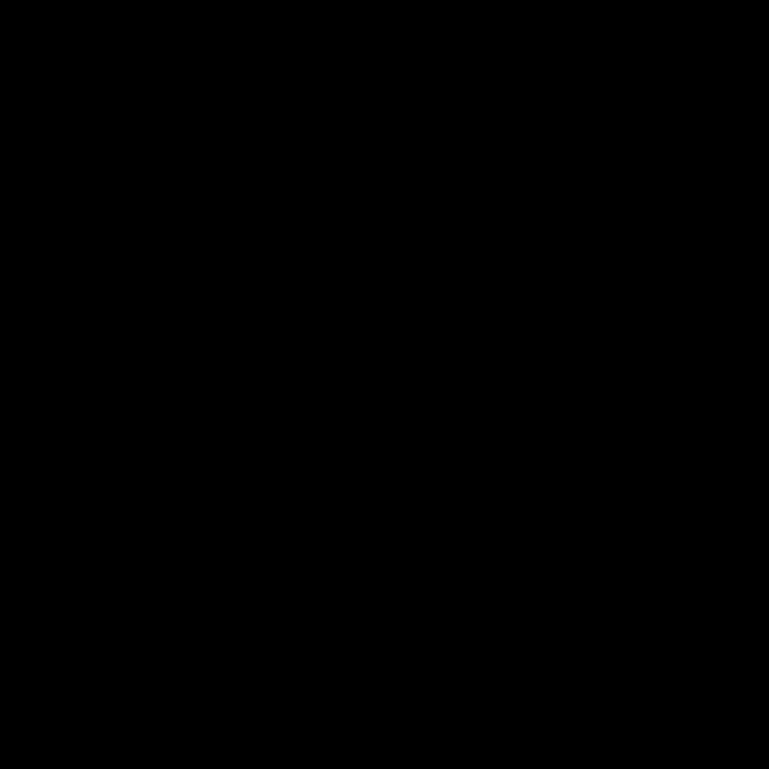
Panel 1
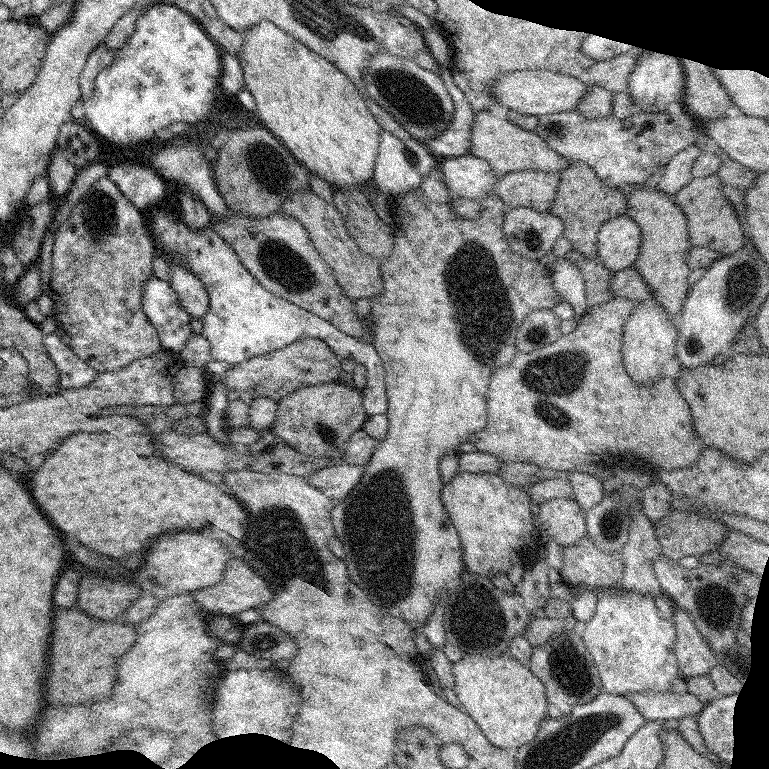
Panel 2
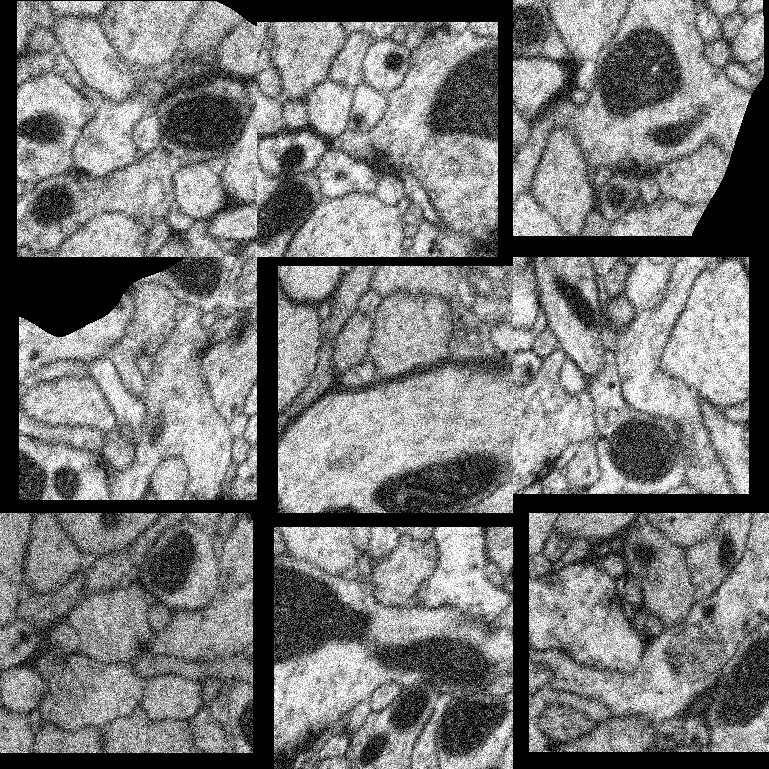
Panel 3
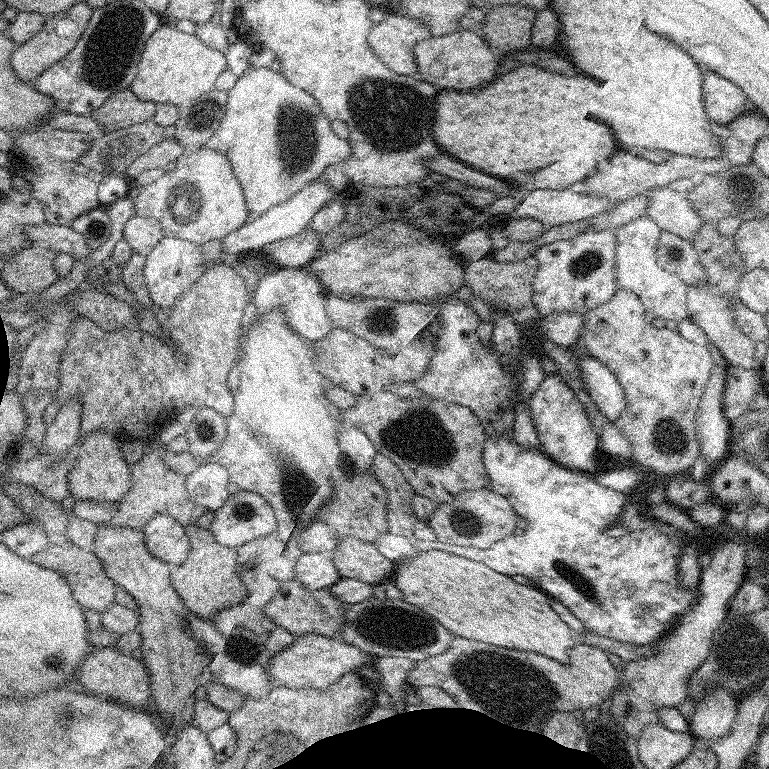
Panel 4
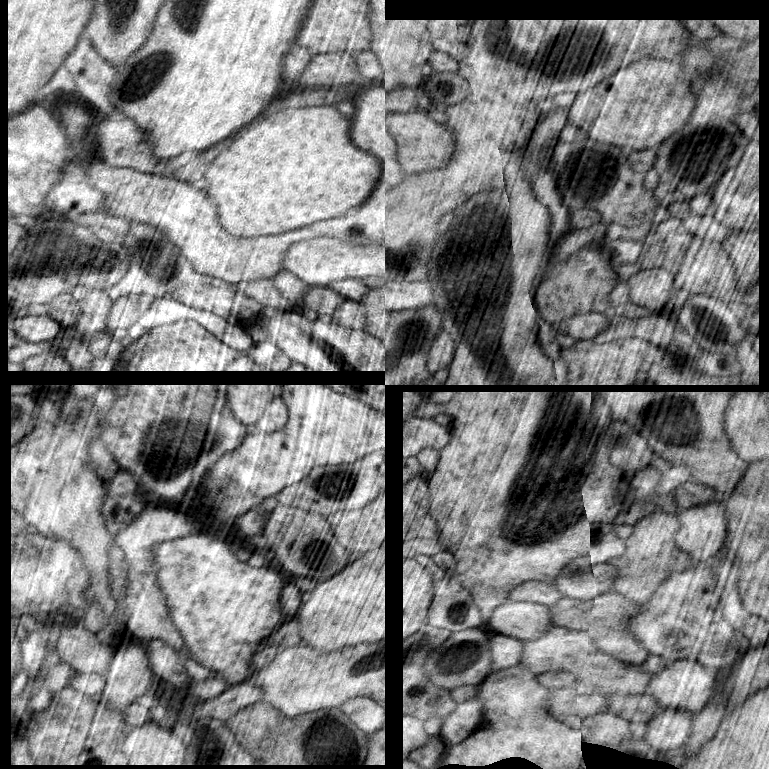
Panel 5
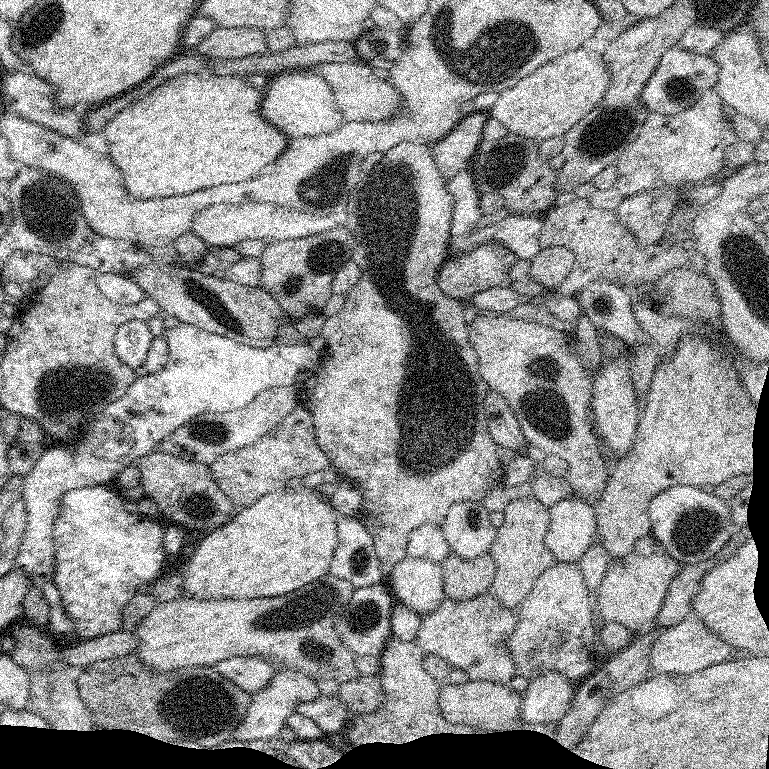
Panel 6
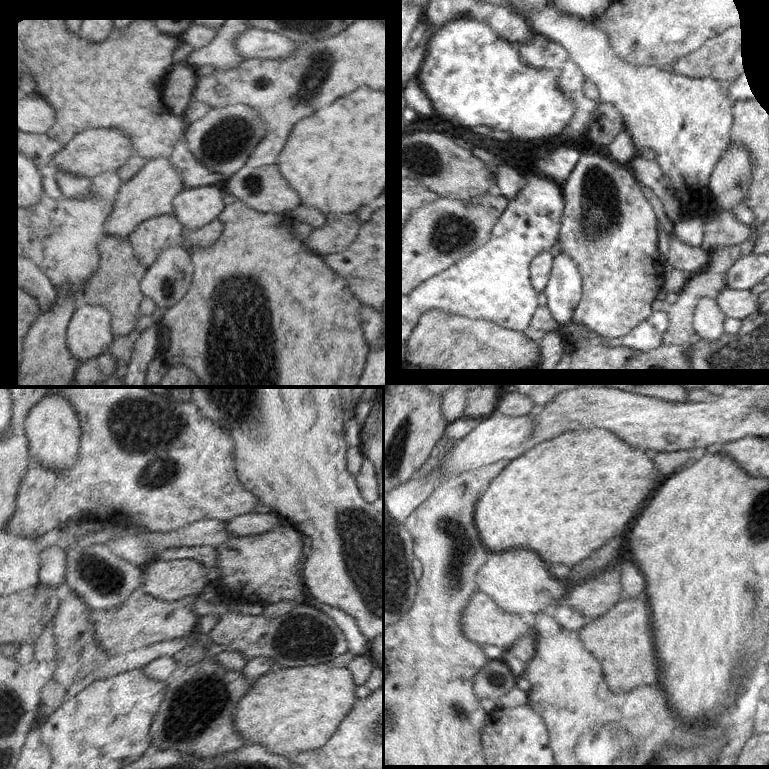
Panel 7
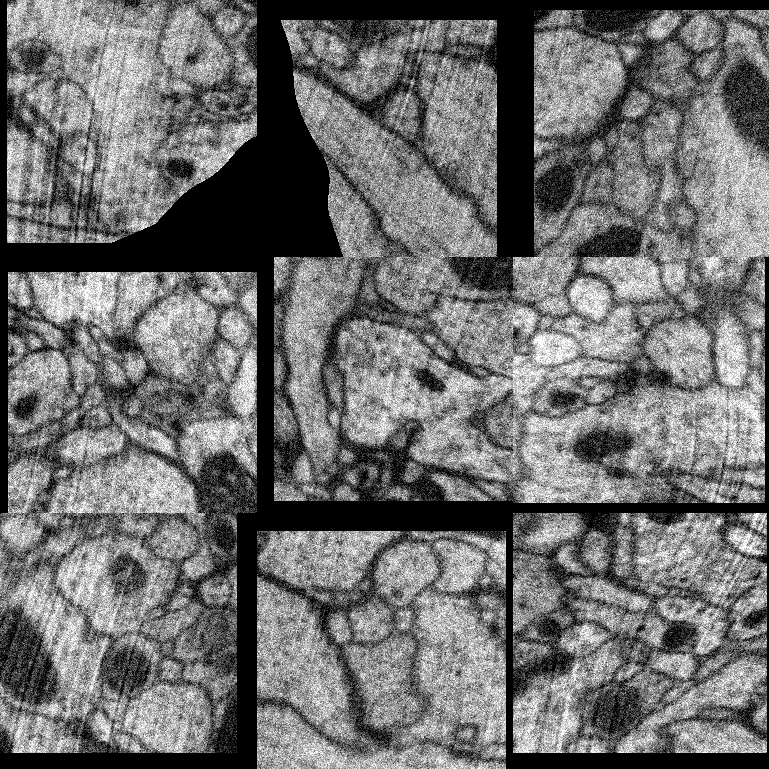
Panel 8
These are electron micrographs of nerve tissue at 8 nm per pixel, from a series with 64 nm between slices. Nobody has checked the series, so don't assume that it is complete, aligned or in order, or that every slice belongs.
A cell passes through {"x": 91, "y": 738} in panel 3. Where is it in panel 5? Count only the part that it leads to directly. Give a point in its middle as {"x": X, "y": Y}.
{"x": 598, "y": 620}

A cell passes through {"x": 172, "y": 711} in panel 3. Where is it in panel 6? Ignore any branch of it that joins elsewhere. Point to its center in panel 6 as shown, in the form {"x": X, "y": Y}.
{"x": 572, "y": 525}

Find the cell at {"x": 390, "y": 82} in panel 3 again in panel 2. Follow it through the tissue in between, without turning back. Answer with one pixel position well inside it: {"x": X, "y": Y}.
{"x": 535, "y": 233}

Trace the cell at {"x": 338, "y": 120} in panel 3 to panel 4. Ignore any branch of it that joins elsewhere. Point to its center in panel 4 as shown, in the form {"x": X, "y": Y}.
{"x": 317, "y": 572}

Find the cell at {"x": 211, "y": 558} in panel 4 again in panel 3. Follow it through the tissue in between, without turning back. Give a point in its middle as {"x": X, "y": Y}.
{"x": 144, "y": 745}

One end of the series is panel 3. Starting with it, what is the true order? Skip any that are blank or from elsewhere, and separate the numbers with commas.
3, 6, 5, 7, 2, 8, 4

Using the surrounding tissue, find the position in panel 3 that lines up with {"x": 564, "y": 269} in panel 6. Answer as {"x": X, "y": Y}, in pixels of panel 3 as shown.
{"x": 166, "y": 468}

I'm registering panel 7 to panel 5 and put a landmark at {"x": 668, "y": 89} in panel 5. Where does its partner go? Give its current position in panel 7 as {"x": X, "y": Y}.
{"x": 270, "y": 733}

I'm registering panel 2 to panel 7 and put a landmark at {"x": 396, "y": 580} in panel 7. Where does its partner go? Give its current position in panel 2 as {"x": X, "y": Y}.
{"x": 369, "y": 559}

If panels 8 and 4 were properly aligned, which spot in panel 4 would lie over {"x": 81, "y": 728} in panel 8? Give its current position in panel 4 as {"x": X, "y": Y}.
{"x": 259, "y": 65}

